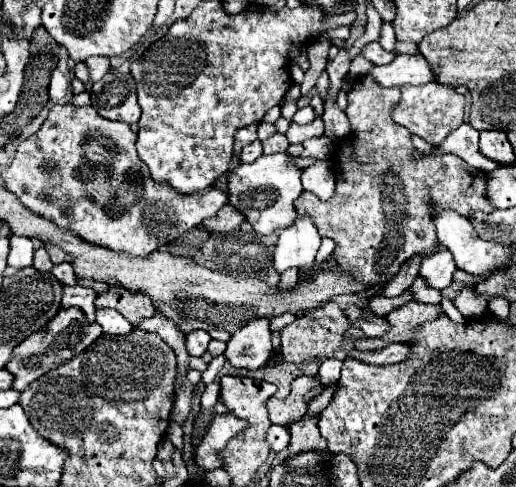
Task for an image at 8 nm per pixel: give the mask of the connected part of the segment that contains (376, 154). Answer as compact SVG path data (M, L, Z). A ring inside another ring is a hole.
M368 76L356 80L352 88L346 92L348 106L346 116L350 120L350 138L342 145L335 145L334 170L336 170L336 190L330 200L320 200L312 192L302 192L294 200L296 208L296 220L310 216L314 226L318 228L322 238L332 238L336 242L334 248L334 262L340 266L340 270L352 274L358 282L366 286L386 284L390 282L400 266L416 256L416 254L434 254L442 250L438 244L436 228L434 228L434 212L440 210L454 210L464 218L472 218L474 212L492 212L492 204L486 196L486 174L464 164L458 156L442 154L432 158L414 158L414 146L412 136L406 128L392 122L390 112L392 104L400 98L400 88L380 88L378 84L372 84Z

